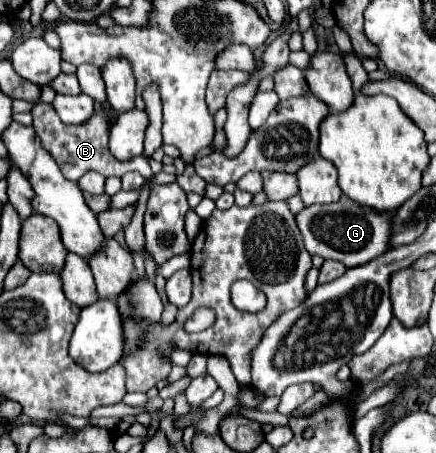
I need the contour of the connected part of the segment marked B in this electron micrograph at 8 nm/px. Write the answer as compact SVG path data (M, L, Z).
M38 102L32 110L34 116L34 130L36 136L40 138L40 144L44 144L44 150L50 152L50 156L56 160L56 164L60 164L60 170L64 172L64 178L78 182L86 172L98 172L106 178L110 176L118 176L122 178L126 172L136 170L140 172L144 178L152 176L150 164L144 156L134 156L132 160L116 160L110 150L108 150L108 128L110 128L110 116L106 114L106 110L100 110L92 116L92 120L88 120L88 124L64 124L60 122L60 118L56 116L54 108L50 104Z

